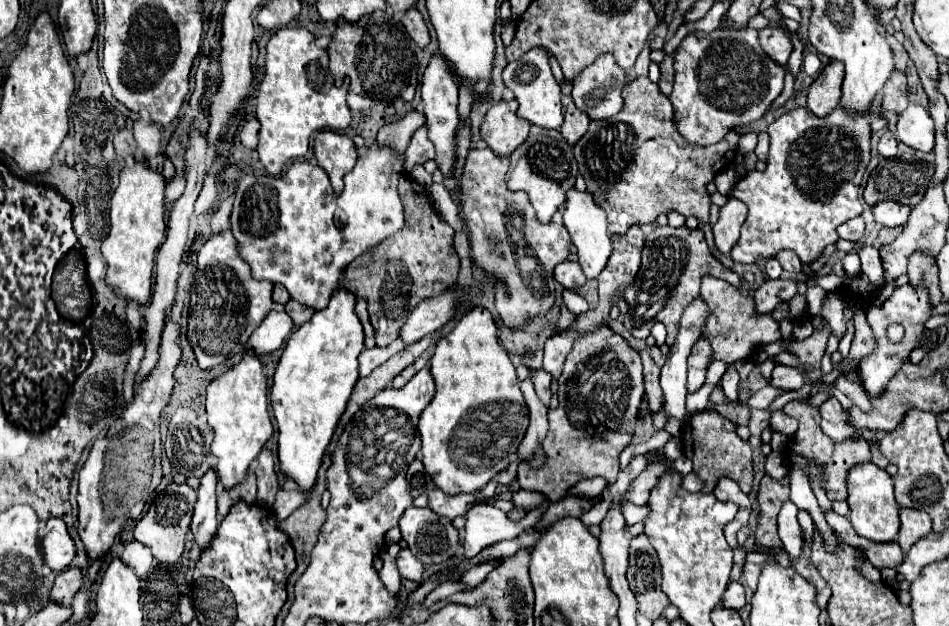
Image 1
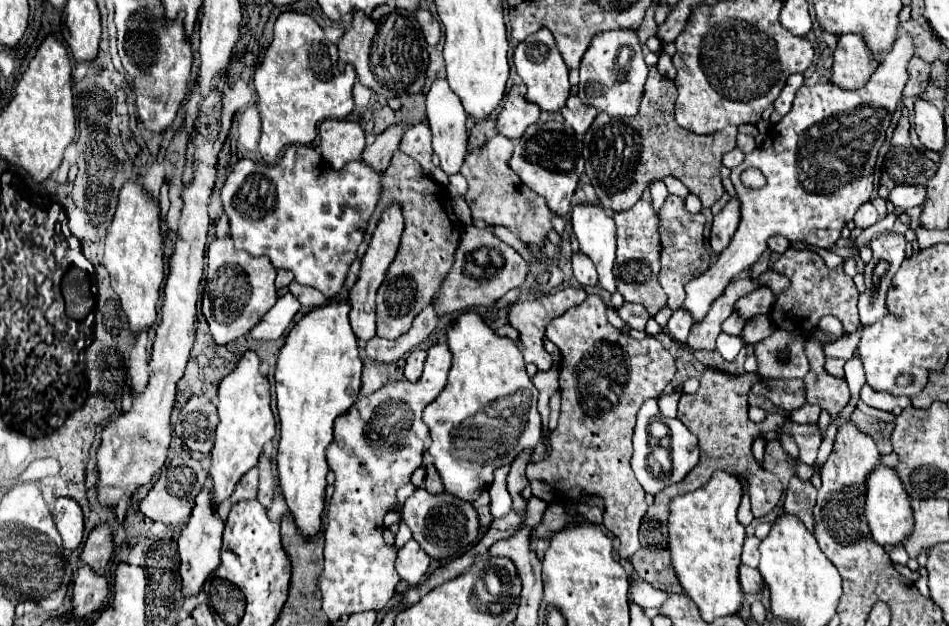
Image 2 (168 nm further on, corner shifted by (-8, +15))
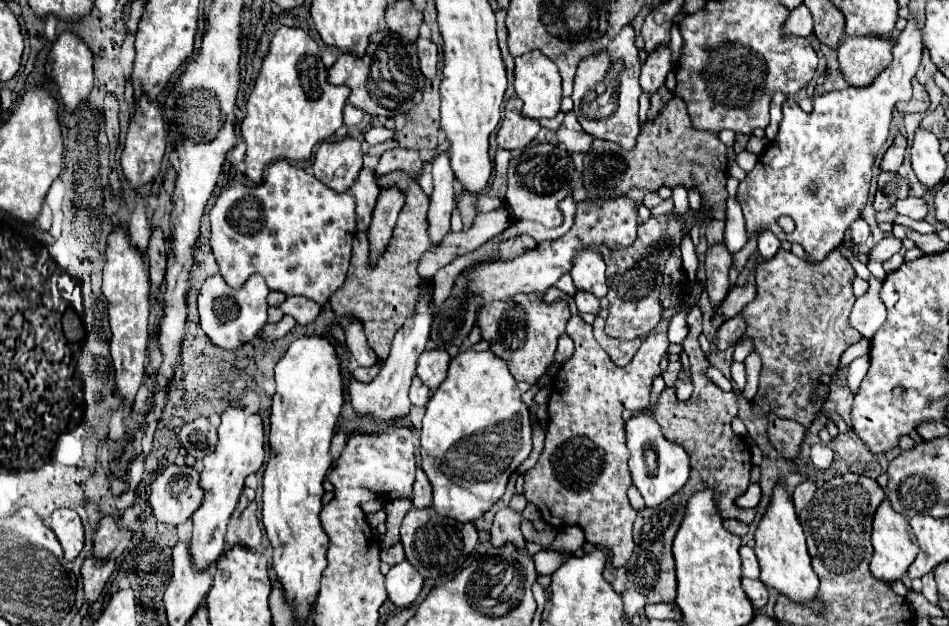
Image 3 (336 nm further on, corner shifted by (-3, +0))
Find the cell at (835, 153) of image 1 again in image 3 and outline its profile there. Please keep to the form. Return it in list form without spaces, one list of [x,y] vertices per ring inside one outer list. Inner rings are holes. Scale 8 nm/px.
[[[910,14],[908,24],[904,32],[896,38],[894,48],[892,48],[892,64],[870,84],[864,88],[846,88],[846,90],[836,90],[828,92],[822,96],[814,98],[814,112],[808,114],[804,112],[792,98],[788,98],[782,106],[784,118],[780,122],[780,132],[774,142],[766,146],[766,150],[760,154],[758,164],[754,166],[752,172],[746,174],[746,178],[738,186],[738,202],[742,206],[744,218],[746,218],[746,228],[748,236],[752,236],[758,228],[762,230],[772,230],[778,238],[786,238],[788,242],[798,242],[804,252],[810,256],[812,264],[822,262],[832,252],[842,244],[846,228],[860,218],[860,212],[866,206],[868,200],[868,186],[872,178],[872,164],[876,152],[882,148],[882,144],[888,138],[888,126],[892,120],[892,110],[896,102],[900,100],[910,100],[912,96],[912,86],[910,80],[914,78],[920,60],[922,60],[922,30],[918,26],[918,20]],[[786,214],[794,220],[796,228],[794,232],[786,234],[778,226],[778,218]]]

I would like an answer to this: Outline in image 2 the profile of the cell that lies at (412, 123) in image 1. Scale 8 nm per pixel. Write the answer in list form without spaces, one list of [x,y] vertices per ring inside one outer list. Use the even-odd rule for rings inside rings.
[[[397,123],[397,125],[391,125],[389,129],[385,129],[381,135],[377,135],[375,143],[373,145],[367,145],[365,151],[363,151],[363,159],[377,171],[385,171],[391,163],[391,157],[393,153],[399,149],[399,143],[403,139],[403,133],[407,131],[409,125],[403,125],[403,123]]]

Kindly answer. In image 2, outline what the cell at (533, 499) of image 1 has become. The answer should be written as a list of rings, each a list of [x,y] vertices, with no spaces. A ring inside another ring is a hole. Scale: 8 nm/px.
[[[425,459],[425,469],[427,469],[427,477],[425,477],[425,489],[429,493],[445,493],[445,487],[443,487],[443,481],[437,473],[437,469],[433,467],[433,463],[429,459]]]

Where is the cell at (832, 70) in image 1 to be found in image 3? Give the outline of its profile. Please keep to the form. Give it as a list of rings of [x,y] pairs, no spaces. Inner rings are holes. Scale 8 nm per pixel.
[[[846,36],[838,48],[838,62],[850,86],[870,86],[890,66],[892,42],[878,36]]]

